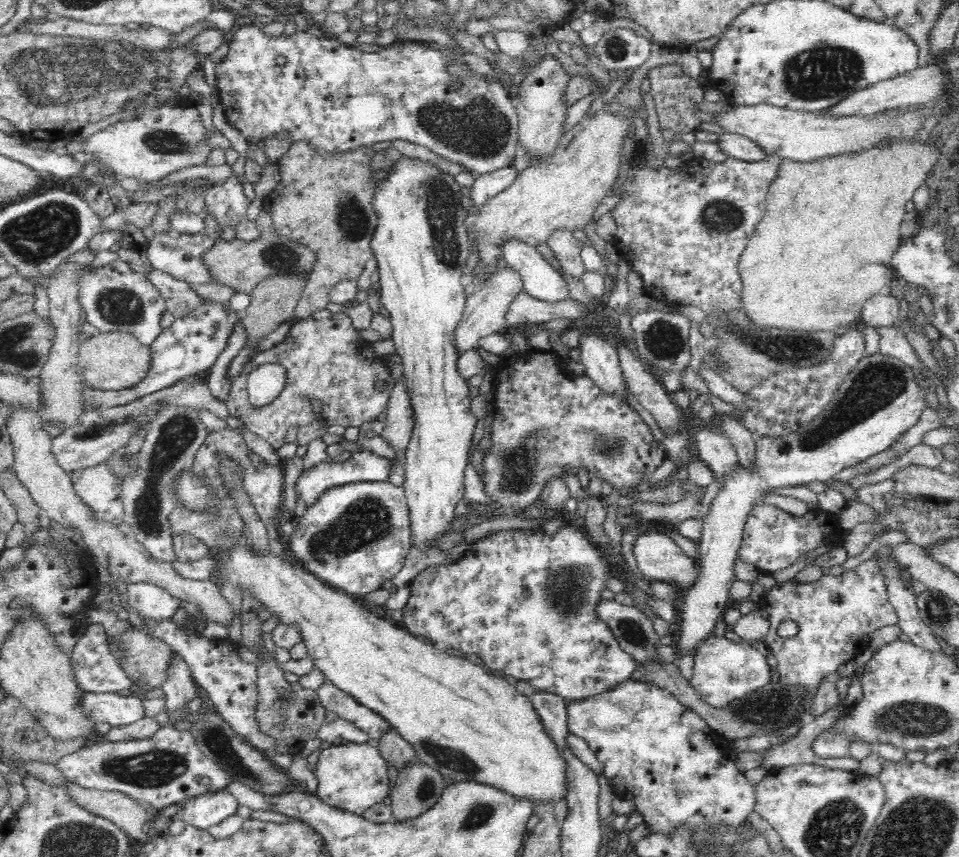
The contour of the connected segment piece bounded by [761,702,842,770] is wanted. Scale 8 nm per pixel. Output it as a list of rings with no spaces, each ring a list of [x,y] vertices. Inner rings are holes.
[[[842,702],[835,710],[826,712],[818,719],[810,717],[804,719],[798,734],[792,735],[788,742],[776,744],[761,752],[764,756],[761,766],[771,770],[800,763],[818,762],[818,757],[811,746],[815,738],[834,723],[840,708]]]

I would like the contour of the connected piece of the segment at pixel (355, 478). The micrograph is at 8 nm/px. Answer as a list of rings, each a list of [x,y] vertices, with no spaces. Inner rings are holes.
[[[363,450],[360,452],[353,452],[352,456],[344,462],[319,462],[310,468],[303,470],[294,484],[294,490],[298,500],[304,504],[305,508],[312,508],[318,500],[322,498],[324,492],[328,492],[331,488],[339,487],[344,484],[352,483],[379,483],[389,479],[389,474],[393,468],[390,460],[381,457],[380,455]]]

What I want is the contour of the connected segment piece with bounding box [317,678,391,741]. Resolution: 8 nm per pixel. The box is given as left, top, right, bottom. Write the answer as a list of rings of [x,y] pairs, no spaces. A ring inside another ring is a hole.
[[[328,678],[324,679],[322,686],[317,690],[317,694],[326,711],[336,713],[338,717],[367,732],[370,739],[378,741],[384,736],[384,733],[391,729],[390,722],[384,719],[382,715],[360,704],[354,696],[338,688]]]

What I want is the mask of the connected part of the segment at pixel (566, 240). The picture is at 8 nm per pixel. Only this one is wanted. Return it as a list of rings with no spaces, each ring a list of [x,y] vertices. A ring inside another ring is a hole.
[[[556,228],[548,237],[547,245],[554,252],[563,272],[580,279],[585,270],[581,247],[573,232],[568,228]]]

